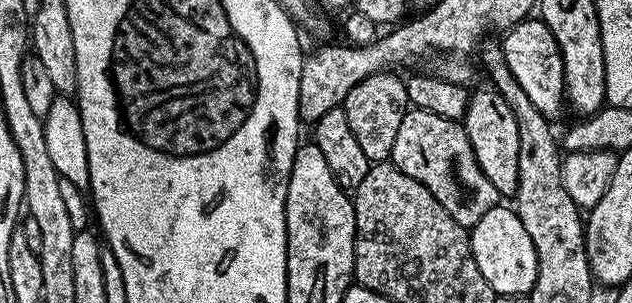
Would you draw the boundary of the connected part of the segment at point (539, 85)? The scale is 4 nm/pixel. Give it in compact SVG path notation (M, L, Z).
M538 17L522 19L515 27L502 36L501 44L505 53L505 62L516 77L518 85L525 89L526 96L533 105L548 117L554 117L565 107L565 88L563 86L563 62L557 41Z

